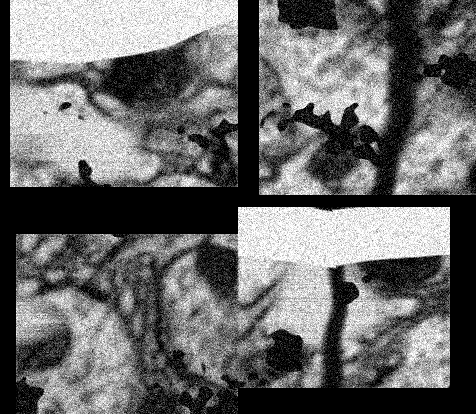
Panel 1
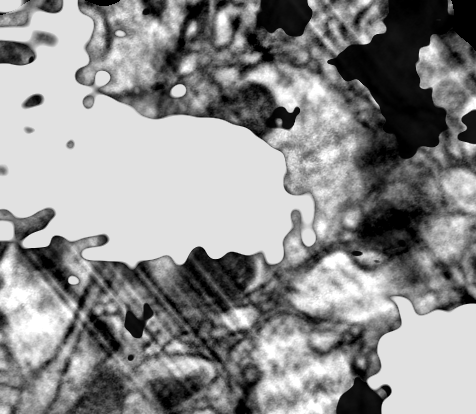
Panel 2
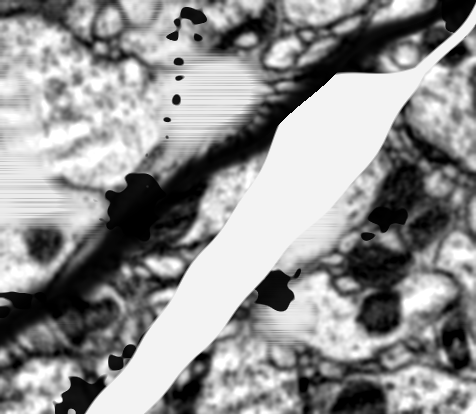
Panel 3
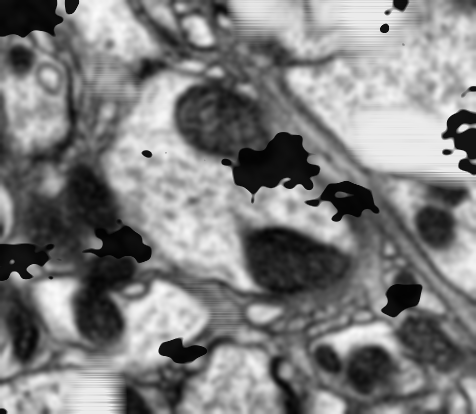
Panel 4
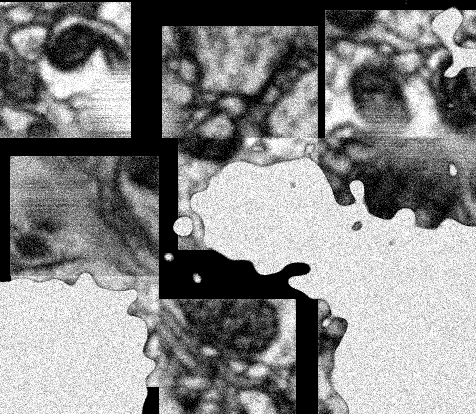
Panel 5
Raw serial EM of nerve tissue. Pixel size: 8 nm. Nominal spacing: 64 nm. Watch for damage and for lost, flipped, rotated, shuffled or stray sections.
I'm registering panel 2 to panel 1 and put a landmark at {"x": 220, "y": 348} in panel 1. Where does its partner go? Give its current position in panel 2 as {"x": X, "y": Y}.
{"x": 429, "y": 79}

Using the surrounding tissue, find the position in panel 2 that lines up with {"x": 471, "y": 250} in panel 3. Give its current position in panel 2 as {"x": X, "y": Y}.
{"x": 473, "y": 183}

